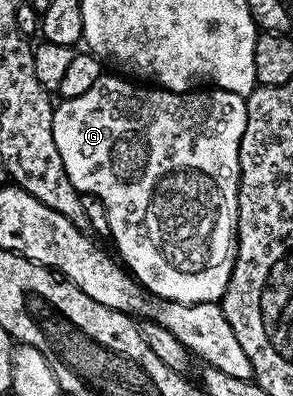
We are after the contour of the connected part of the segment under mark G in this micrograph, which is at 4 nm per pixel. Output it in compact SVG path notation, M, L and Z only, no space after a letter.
M120 75L112 76L116 77L100 76L98 83L94 83L90 91L77 97L65 97L53 108L54 143L58 146L58 155L62 155L66 175L70 175L70 183L74 183L74 187L81 195L97 197L104 204L108 212L110 241L116 244L115 252L119 260L152 296L159 297L162 301L181 301L187 305L207 301L219 302L230 283L230 275L234 271L236 262L240 144L242 143L242 131L246 131L246 100L225 89L208 87L203 91L175 93L169 89L153 87L148 83L137 83L135 80L125 79Z

